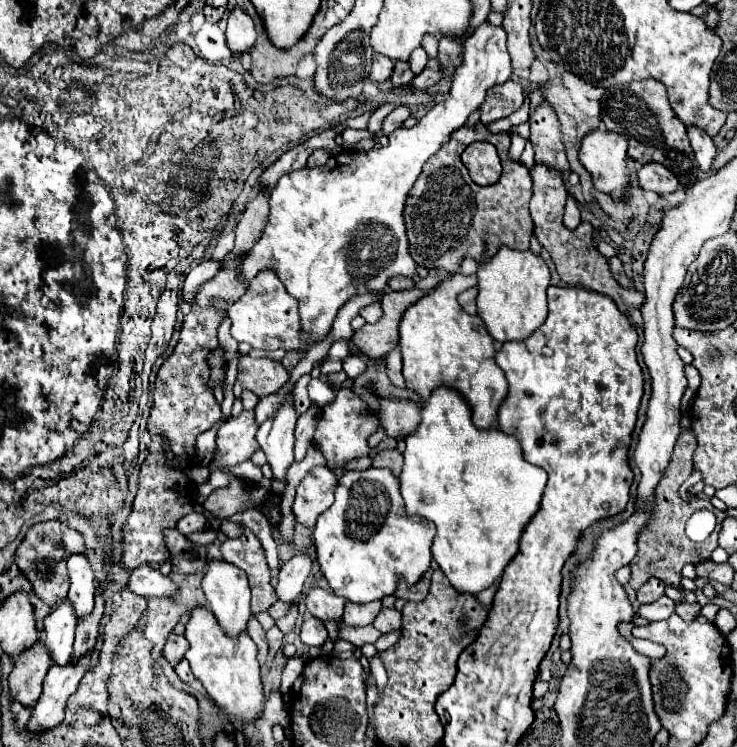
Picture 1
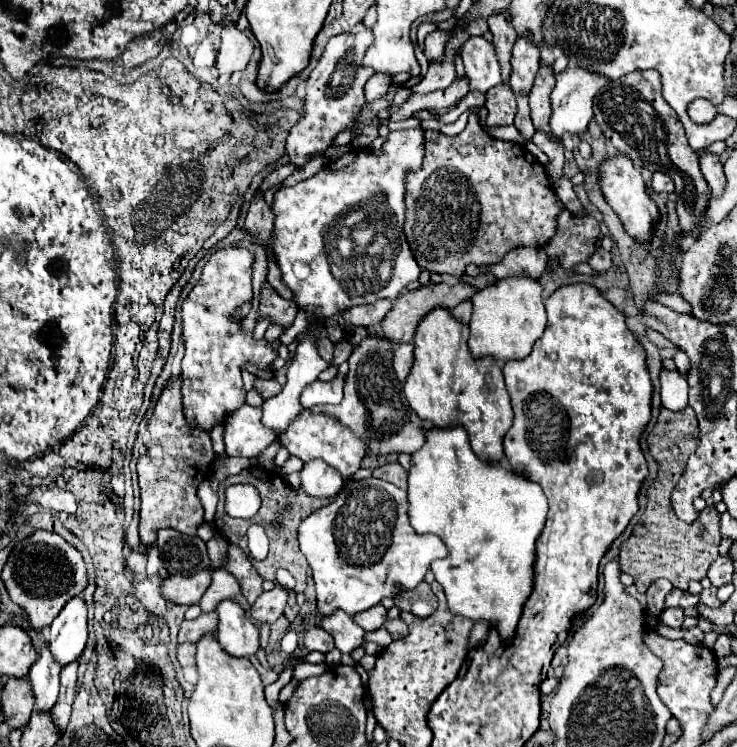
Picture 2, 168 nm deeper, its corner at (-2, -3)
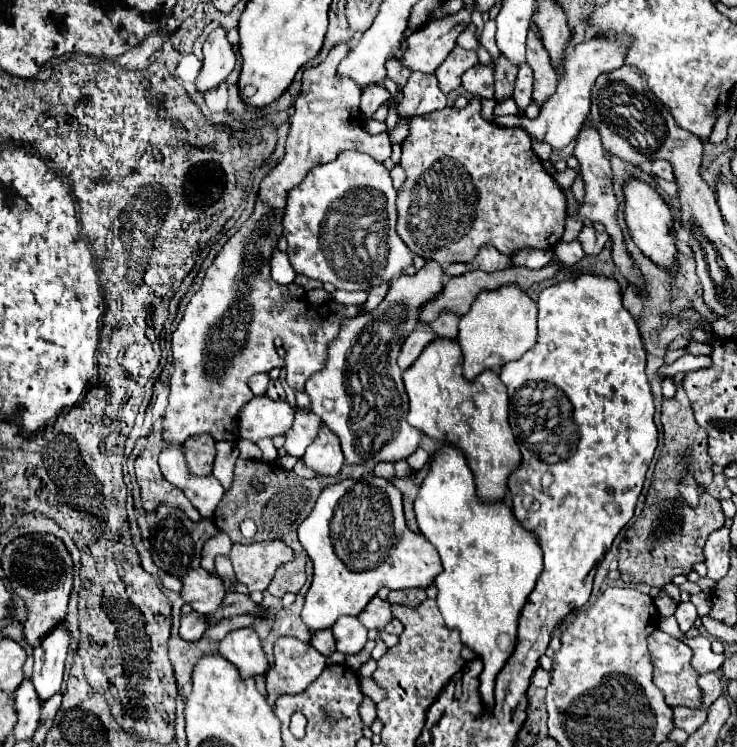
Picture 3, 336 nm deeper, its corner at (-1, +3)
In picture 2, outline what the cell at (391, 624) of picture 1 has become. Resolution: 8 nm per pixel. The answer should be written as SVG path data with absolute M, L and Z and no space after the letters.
M401 618L387 620L387 622L385 622L385 628L389 630L389 634L391 634L391 638L393 638L393 640L403 638L405 634L409 634L409 628L407 628L407 624L405 624Z

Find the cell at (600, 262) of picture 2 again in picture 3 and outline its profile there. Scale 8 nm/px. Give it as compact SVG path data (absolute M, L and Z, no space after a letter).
M584 226L582 232L578 234L578 240L580 240L580 244L582 244L582 248L584 248L584 252L586 252L588 256L596 256L596 254L600 254L608 238L610 238L610 236L608 236L606 232L598 234L592 226Z

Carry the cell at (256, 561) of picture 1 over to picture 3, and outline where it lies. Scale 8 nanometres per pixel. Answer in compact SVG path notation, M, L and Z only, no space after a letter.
M268 540L250 546L234 544L230 552L230 562L238 582L248 586L250 592L266 590L276 568L292 558L292 548L280 540Z

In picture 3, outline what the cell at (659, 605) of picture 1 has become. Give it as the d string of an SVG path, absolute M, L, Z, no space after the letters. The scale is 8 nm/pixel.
M680 602L678 604L678 608L676 608L676 620L678 620L678 626L680 626L680 630L682 632L686 632L686 630L690 630L692 628L692 624L694 624L694 620L698 618L698 614L696 614L696 608L694 608L694 604L692 602Z

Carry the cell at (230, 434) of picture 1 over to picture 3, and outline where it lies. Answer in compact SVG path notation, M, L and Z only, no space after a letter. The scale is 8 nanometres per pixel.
M268 396L252 398L238 414L238 436L250 442L286 434L292 426L294 408L288 402L274 402Z

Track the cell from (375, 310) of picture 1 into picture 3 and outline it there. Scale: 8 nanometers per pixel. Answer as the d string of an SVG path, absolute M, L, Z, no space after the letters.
M388 284L374 286L374 288L368 292L368 300L362 304L362 310L364 310L364 312L372 312L372 310L384 300L386 294L388 294Z

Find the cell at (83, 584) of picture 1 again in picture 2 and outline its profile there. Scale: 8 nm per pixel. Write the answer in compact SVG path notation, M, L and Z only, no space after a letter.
M81 596L65 604L49 626L49 650L59 666L75 662L87 642L87 608Z

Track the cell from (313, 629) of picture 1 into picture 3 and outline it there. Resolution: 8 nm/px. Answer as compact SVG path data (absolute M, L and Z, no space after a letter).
M316 630L312 632L310 636L310 644L324 656L330 656L332 652L336 652L336 642L334 642L334 636L332 636L332 630Z

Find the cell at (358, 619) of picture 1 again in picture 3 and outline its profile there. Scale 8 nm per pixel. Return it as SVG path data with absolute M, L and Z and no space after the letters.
M374 596L374 598L368 602L368 606L358 614L358 620L360 620L366 628L382 630L382 628L392 620L390 602Z

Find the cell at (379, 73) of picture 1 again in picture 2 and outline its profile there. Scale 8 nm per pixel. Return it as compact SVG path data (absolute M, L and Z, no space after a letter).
M373 74L367 80L367 84L365 84L365 100L367 102L373 102L373 100L383 98L387 94L387 88L389 86L391 86L391 76L387 76L387 74L383 74L383 76Z

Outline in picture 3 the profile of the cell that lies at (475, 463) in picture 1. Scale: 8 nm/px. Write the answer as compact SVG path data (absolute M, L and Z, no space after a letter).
M440 444L432 452L430 470L420 486L420 492L414 502L414 512L418 520L420 532L430 540L440 558L442 572L436 576L438 586L438 608L444 616L448 628L456 628L462 636L462 644L472 648L484 662L484 670L480 674L480 696L484 696L484 704L492 706L494 702L494 678L510 658L516 644L516 624L526 604L526 598L534 590L534 584L542 572L542 548L532 530L526 530L514 516L514 510L508 506L504 498L500 500L482 500L476 492L474 474L466 462L464 452L458 446Z

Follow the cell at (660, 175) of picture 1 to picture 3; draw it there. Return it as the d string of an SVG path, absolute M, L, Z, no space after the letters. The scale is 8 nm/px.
M656 160L656 162L652 162L652 176L662 178L662 180L674 180L670 162L664 162L664 160Z

